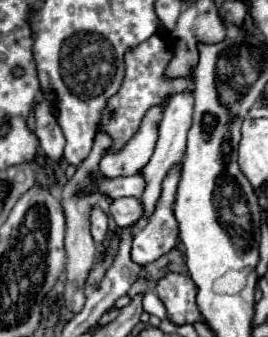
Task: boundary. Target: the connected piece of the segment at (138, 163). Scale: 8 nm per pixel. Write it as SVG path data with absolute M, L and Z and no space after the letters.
M155 105L151 107L137 133L129 139L127 145L123 145L117 153L107 153L101 159L101 173L107 179L117 179L117 177L127 177L139 173L151 159L157 137L159 137L159 123L163 117L165 105Z

